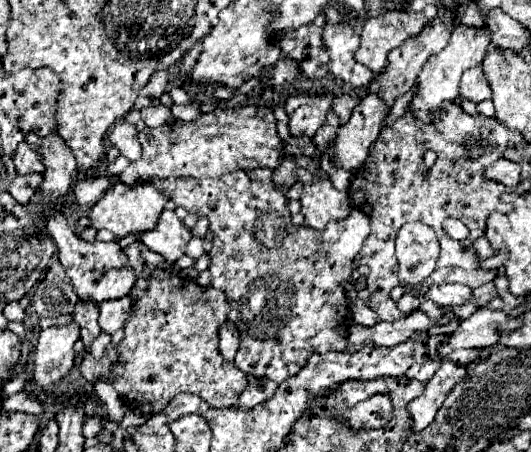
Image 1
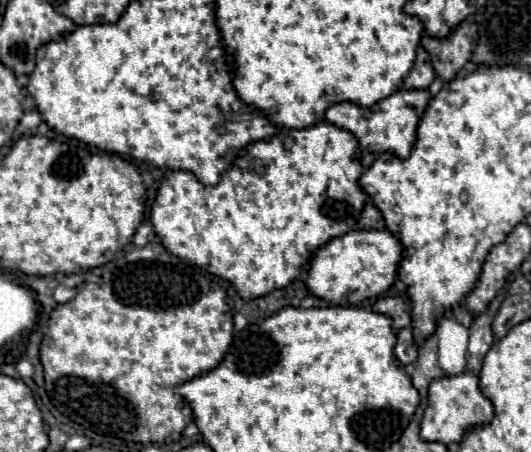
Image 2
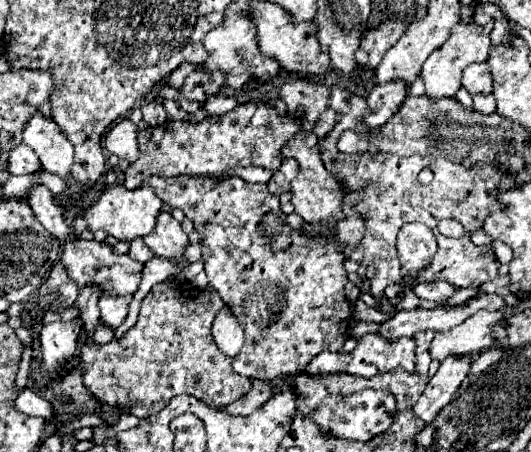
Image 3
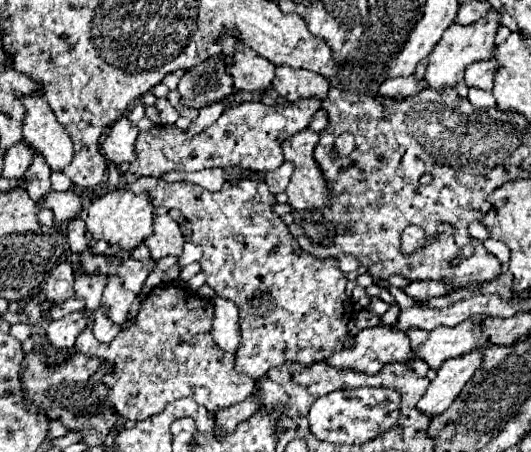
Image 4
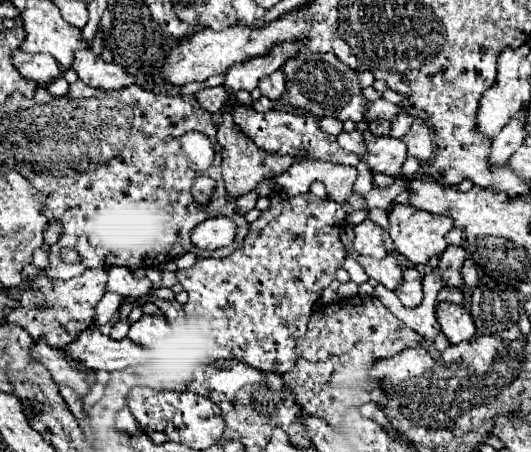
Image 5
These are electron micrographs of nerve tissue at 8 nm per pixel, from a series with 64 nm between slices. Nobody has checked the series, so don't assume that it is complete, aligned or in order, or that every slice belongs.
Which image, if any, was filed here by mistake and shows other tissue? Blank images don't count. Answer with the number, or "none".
2

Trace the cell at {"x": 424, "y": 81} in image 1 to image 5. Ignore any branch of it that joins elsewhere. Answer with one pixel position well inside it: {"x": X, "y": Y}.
{"x": 46, "y": 33}

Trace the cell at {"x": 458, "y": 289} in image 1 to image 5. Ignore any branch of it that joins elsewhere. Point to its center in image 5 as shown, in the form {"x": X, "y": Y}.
{"x": 120, "y": 280}

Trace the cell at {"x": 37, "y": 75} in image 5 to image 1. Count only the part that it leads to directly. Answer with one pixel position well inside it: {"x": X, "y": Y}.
{"x": 474, "y": 86}

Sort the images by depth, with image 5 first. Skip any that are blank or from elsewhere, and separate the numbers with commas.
5, 4, 3, 1

